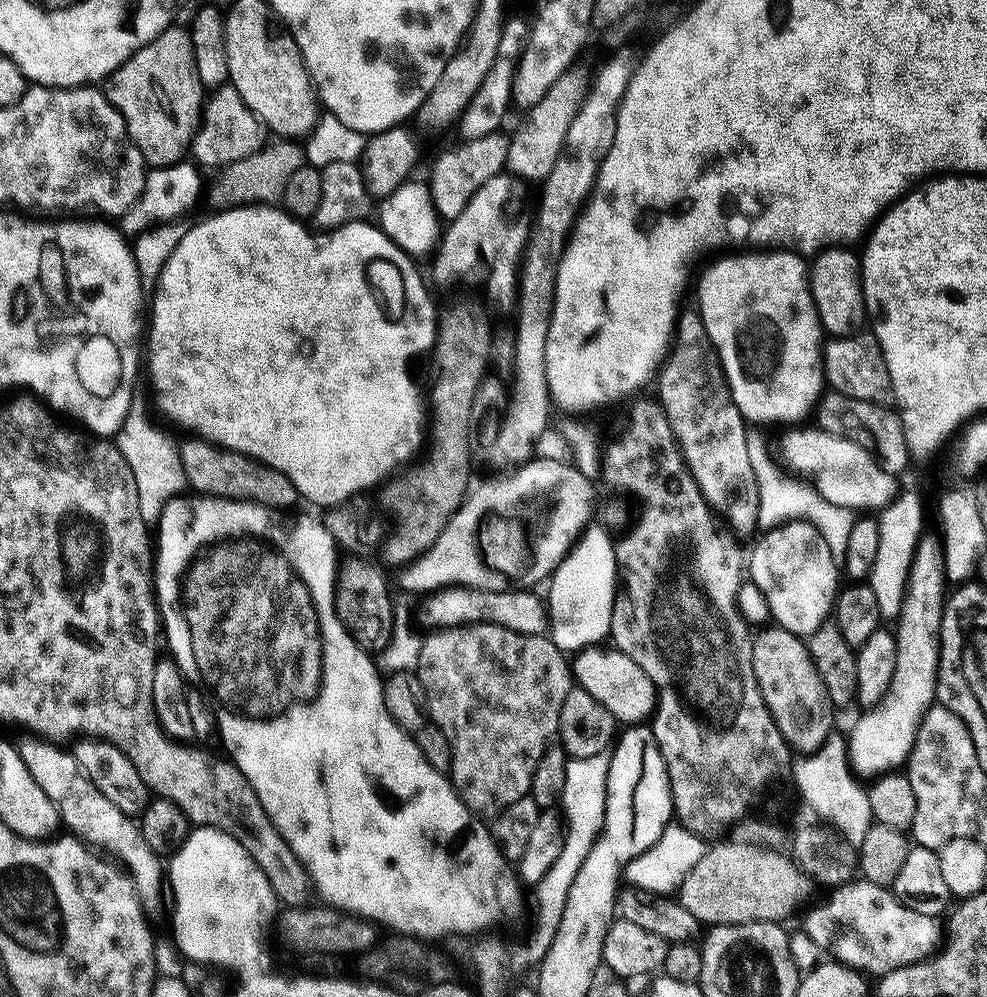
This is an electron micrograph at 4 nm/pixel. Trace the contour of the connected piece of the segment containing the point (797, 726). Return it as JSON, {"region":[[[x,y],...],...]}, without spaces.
{"region":[[[771,627],[765,632],[755,633],[752,642],[752,661],[758,690],[789,749],[793,753],[800,752],[796,754],[817,752],[834,732],[834,705],[830,694],[826,694],[826,682],[822,682],[822,674],[808,653],[807,643],[785,628]]]}

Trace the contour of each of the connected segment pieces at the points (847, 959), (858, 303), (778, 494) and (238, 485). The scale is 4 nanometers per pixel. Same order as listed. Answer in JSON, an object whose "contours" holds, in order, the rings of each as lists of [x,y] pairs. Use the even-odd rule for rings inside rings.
{"contours":[[[[860,878],[839,885],[833,892],[836,893],[826,904],[809,912],[802,931],[814,938],[821,950],[829,948],[836,955],[833,957],[848,968],[879,978],[895,968],[929,959],[941,947],[941,921],[934,916],[918,914],[918,910],[910,910],[891,887],[883,888]]],[[[844,246],[826,248],[811,261],[808,285],[812,287],[812,297],[820,327],[829,337],[850,336],[861,331],[866,324],[864,306],[864,281],[860,278],[861,257]]],[[[764,452],[755,453],[752,465],[754,474],[758,478],[760,487],[760,509],[758,510],[758,525],[761,529],[779,528],[780,525],[790,520],[804,520],[807,524],[813,524],[826,538],[826,546],[830,546],[830,554],[837,558],[843,557],[846,550],[846,542],[850,538],[850,530],[856,524],[858,516],[851,508],[843,508],[828,502],[822,494],[816,491],[811,483],[803,484],[792,476],[783,476],[780,468]]],[[[188,438],[184,445],[179,445],[182,468],[185,471],[187,487],[193,493],[201,496],[214,496],[217,500],[244,500],[248,504],[260,504],[264,508],[275,508],[277,510],[288,510],[295,500],[298,500],[298,493],[294,482],[286,478],[278,470],[274,470],[269,464],[264,464],[254,456],[247,456],[241,452],[235,452],[229,448],[221,448],[219,444],[203,438]]]]}

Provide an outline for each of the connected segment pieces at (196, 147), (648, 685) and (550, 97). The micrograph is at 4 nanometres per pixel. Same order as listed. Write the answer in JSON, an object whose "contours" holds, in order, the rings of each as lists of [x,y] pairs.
{"contours":[[[[231,86],[217,88],[207,97],[200,128],[196,132],[196,137],[192,140],[190,149],[191,155],[197,165],[216,164],[223,166],[233,164],[247,156],[253,156],[255,152],[265,147],[266,129],[261,124],[259,118],[246,106],[242,94]]],[[[593,646],[575,653],[570,664],[575,683],[579,687],[585,688],[595,700],[600,700],[602,706],[606,706],[606,710],[610,710],[613,720],[621,725],[636,726],[647,721],[655,713],[658,699],[657,685],[655,683],[652,685],[653,677],[646,670],[642,670],[642,666],[638,666],[638,662],[631,660],[626,653],[619,650],[603,652],[602,649],[603,647]]],[[[568,70],[558,77],[554,86],[538,98],[525,112],[524,121],[516,133],[511,133],[508,142],[508,161],[506,168],[513,177],[521,176],[524,180],[543,182],[554,168],[555,160],[565,150],[568,143],[570,122],[578,114],[580,104],[590,87],[589,77],[580,72]]]]}

